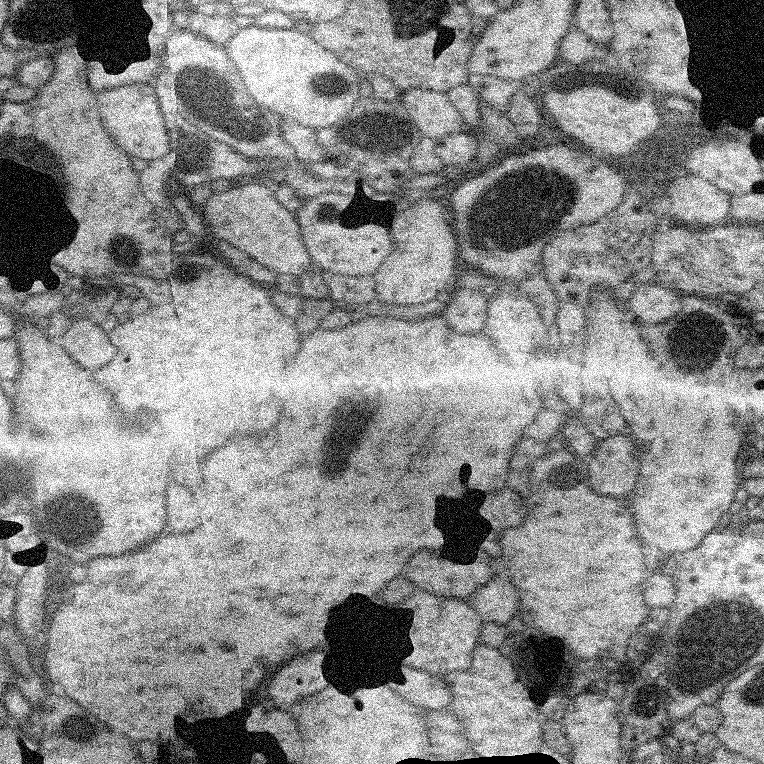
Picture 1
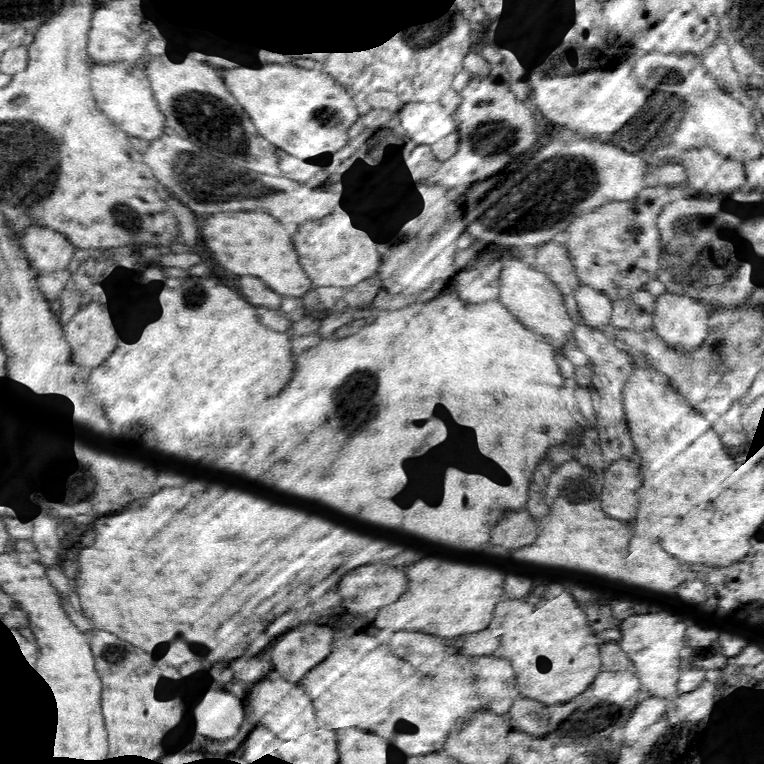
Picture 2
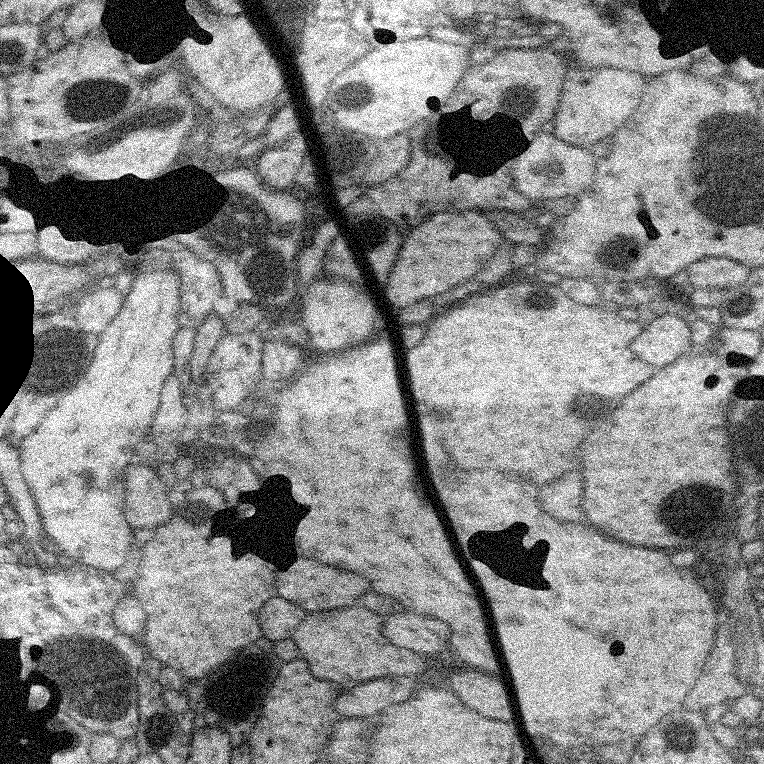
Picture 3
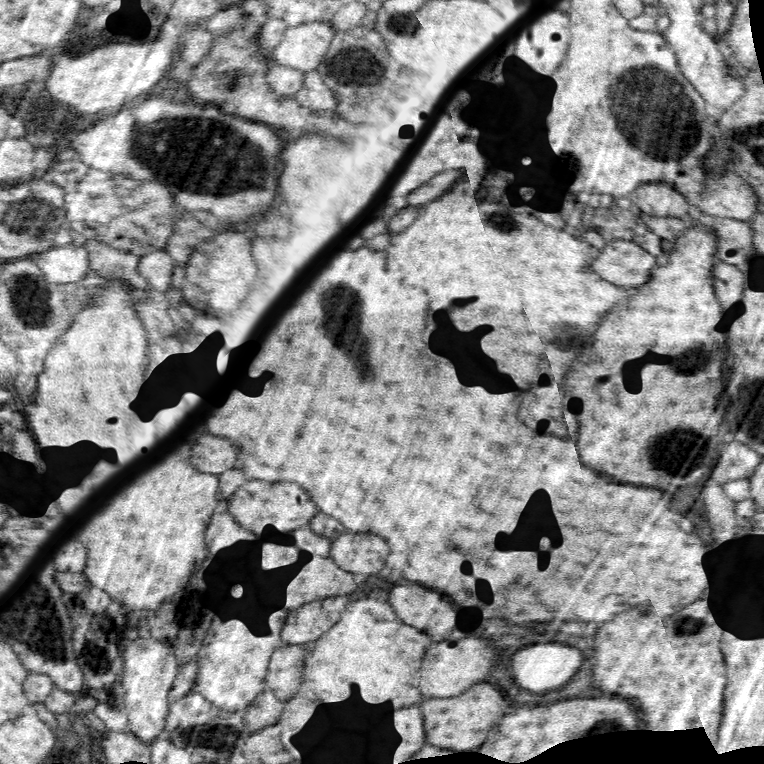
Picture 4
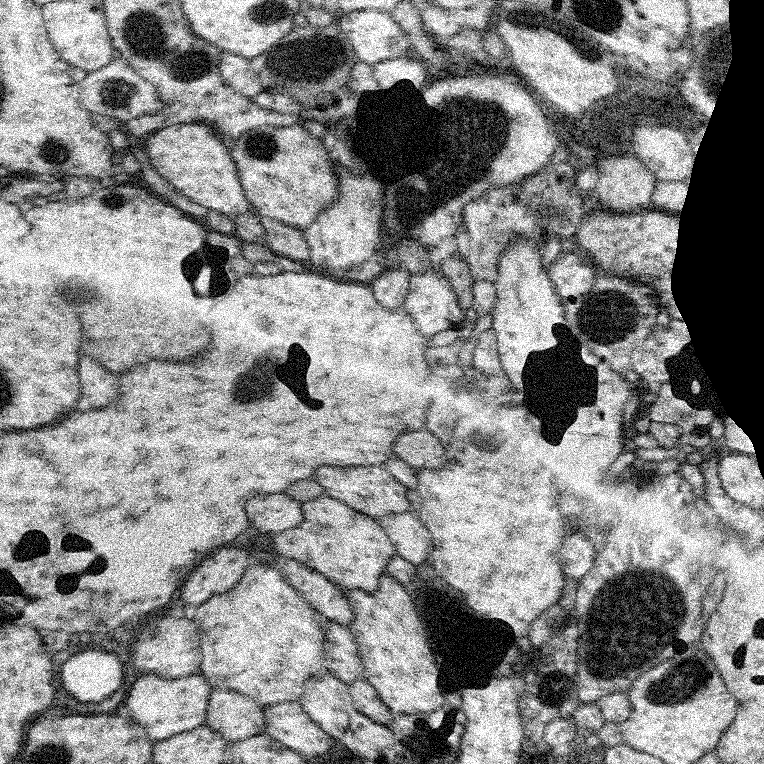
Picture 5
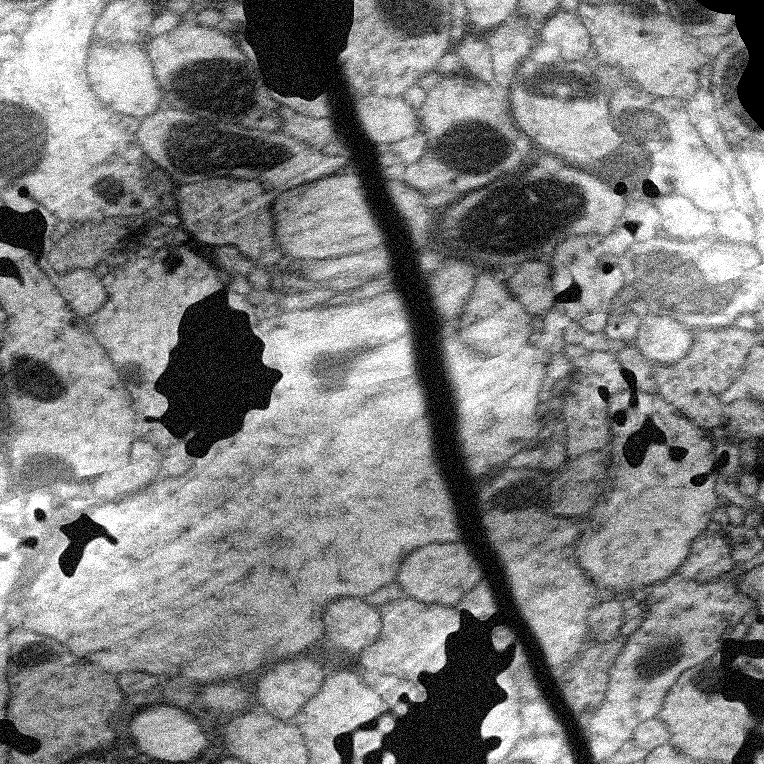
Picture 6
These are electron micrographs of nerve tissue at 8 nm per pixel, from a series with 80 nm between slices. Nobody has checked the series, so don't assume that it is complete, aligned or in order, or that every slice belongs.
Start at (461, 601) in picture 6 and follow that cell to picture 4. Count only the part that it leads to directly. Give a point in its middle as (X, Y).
(226, 539)

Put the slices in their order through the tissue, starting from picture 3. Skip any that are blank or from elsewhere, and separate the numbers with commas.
3, 5, 1, 4, 2, 6

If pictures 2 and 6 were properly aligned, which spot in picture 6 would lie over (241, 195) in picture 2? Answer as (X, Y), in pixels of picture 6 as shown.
(237, 163)

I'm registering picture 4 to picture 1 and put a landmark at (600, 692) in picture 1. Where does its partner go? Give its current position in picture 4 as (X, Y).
(133, 650)

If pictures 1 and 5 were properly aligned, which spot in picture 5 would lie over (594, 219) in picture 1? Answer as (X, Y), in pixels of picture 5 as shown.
(521, 175)

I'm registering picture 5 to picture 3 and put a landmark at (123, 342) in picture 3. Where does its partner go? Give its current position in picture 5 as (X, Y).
(546, 303)

